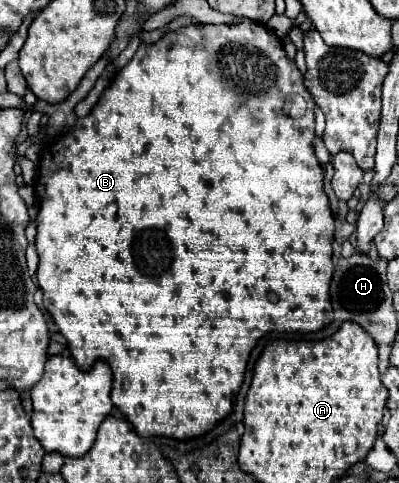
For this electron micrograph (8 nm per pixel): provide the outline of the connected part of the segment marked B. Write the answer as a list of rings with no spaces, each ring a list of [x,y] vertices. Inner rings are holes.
[[[237,18],[233,24],[223,24],[223,26],[209,26],[209,24],[199,24],[199,26],[181,26],[177,30],[165,32],[155,44],[139,44],[137,54],[129,60],[125,68],[117,72],[113,82],[103,90],[101,100],[95,104],[95,108],[89,112],[89,116],[79,118],[75,126],[71,128],[69,134],[63,138],[55,140],[49,144],[39,158],[39,176],[33,184],[35,196],[39,198],[39,214],[37,214],[37,236],[35,236],[35,246],[39,254],[39,268],[37,268],[37,278],[39,278],[39,288],[43,292],[43,306],[55,320],[59,332],[65,336],[71,358],[75,364],[83,370],[89,370],[89,366],[97,360],[105,360],[111,370],[113,370],[113,404],[121,410],[121,414],[133,424],[135,432],[139,436],[171,436],[177,440],[183,438],[193,438],[209,432],[219,420],[223,420],[231,408],[233,400],[239,392],[239,386],[243,382],[245,366],[249,360],[249,354],[255,346],[255,342],[267,334],[267,332],[315,332],[323,326],[327,326],[333,320],[333,310],[331,310],[331,300],[329,300],[329,282],[333,276],[333,260],[331,260],[331,244],[333,244],[333,232],[335,232],[335,218],[331,214],[329,198],[323,192],[323,170],[319,160],[315,158],[315,100],[311,98],[309,90],[303,84],[303,74],[299,72],[297,64],[287,58],[285,48],[281,46],[281,40],[263,24],[251,22],[249,18]]]

